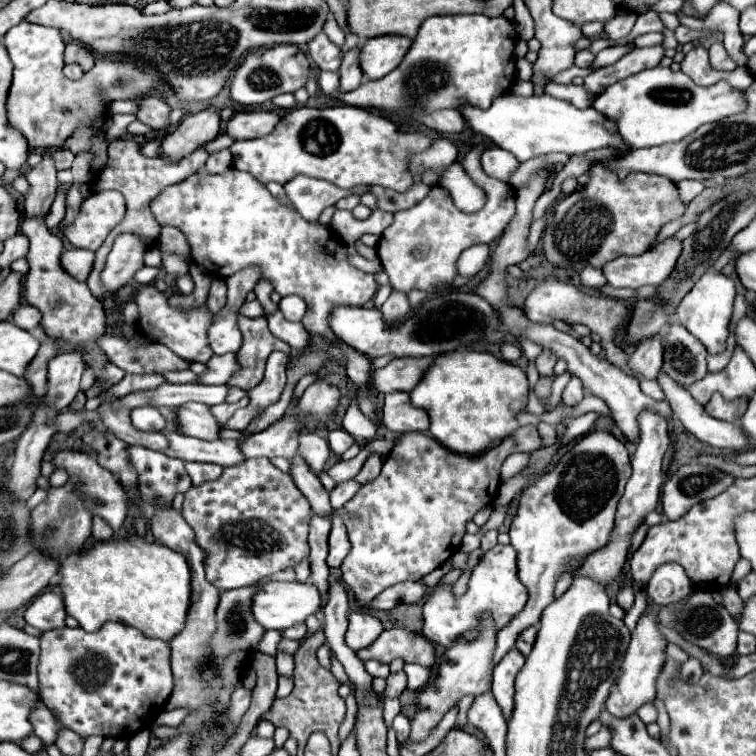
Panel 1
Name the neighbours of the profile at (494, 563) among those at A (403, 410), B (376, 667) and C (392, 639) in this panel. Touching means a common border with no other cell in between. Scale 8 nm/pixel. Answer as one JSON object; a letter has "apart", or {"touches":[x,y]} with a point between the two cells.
{"A":"apart","B":"apart","C":{"touches":[426,638]}}

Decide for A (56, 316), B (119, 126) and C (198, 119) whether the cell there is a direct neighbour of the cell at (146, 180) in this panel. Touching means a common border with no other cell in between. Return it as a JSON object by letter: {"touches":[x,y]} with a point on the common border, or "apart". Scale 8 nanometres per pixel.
{"A":{"touches":[89,290]},"B":{"touches":[116,139]},"C":{"touches":[181,158]}}

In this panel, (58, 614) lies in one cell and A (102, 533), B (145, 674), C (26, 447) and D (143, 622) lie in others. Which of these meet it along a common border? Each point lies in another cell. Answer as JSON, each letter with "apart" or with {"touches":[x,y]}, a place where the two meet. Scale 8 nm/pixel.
{"A":"apart","B":{"touches":[53,629]},"C":"apart","D":{"touches":[62,601]}}

